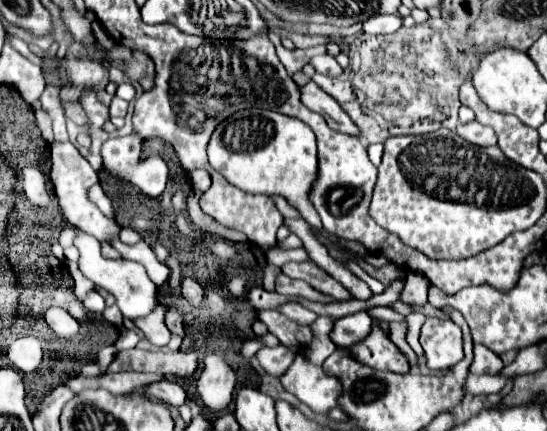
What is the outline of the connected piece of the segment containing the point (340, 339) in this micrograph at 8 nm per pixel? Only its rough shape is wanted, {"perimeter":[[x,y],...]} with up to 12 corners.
{"perimeter":[[366,312],[336,320],[330,340],[348,346],[372,332]]}

